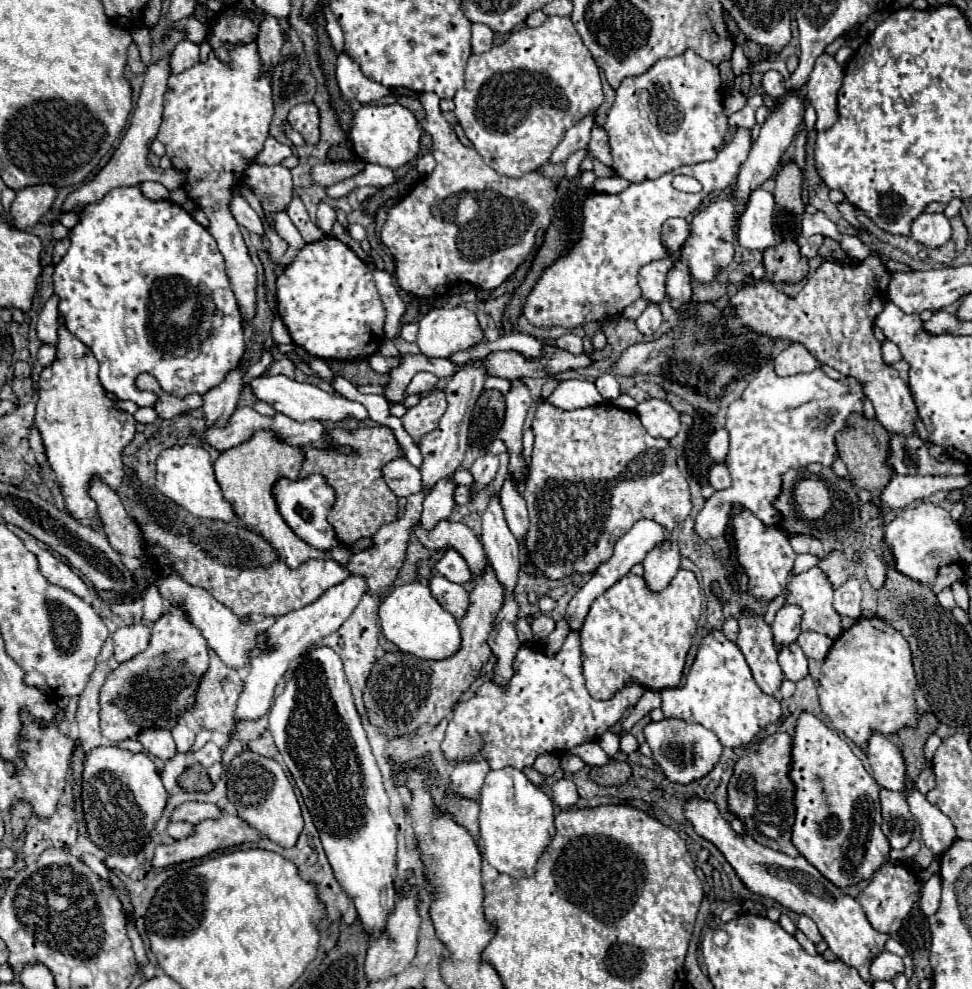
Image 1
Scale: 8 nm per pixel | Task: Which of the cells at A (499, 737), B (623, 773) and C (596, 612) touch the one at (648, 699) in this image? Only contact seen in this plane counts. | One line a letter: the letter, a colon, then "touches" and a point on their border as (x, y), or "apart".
A: touches (638, 699)
B: apart
C: touches (652, 690)

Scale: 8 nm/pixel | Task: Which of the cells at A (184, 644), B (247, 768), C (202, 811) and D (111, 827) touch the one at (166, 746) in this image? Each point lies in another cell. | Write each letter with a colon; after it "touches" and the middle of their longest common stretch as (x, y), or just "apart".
A: touches (152, 726)
B: apart
C: apart
D: touches (149, 755)

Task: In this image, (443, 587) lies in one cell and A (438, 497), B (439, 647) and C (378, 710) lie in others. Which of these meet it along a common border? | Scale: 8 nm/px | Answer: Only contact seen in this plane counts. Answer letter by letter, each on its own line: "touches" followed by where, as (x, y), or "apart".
A: apart
B: touches (439, 602)
C: touches (467, 607)

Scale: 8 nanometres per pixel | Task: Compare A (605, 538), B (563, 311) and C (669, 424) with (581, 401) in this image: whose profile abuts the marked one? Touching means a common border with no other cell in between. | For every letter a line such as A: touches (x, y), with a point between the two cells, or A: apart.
A: touches (568, 409)
B: apart
C: apart

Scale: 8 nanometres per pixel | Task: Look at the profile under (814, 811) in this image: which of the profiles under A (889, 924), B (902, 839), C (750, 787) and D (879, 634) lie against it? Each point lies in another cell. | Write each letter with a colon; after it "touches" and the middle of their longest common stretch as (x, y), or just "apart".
A: touches (878, 869)
B: touches (881, 822)
C: touches (793, 797)
D: touches (843, 736)

